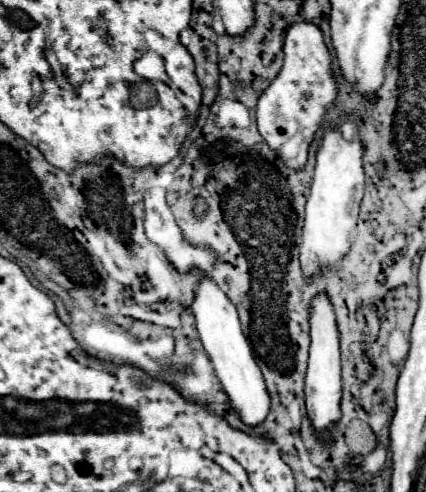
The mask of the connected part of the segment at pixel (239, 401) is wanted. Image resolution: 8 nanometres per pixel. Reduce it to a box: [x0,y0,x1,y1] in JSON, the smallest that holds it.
[193,278,271,428]

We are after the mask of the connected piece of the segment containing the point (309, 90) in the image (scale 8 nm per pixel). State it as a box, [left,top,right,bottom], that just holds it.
[257,22,339,168]

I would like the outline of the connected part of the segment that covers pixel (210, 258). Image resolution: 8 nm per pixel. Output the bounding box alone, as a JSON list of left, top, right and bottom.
[145,188,219,274]

